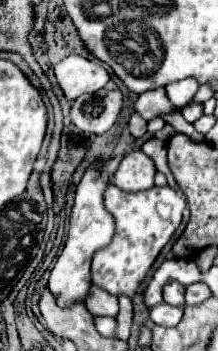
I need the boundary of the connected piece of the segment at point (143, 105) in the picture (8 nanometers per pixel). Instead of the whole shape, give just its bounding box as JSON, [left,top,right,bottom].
[135,87,181,119]

